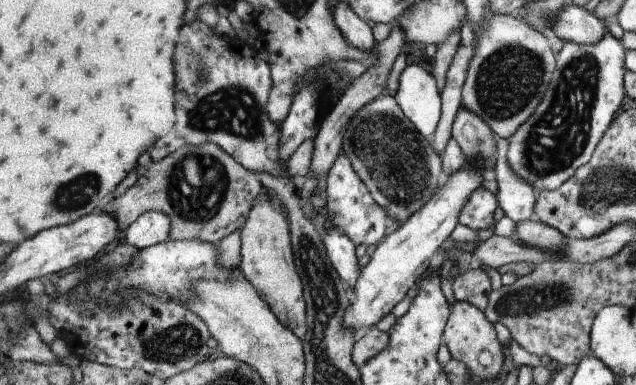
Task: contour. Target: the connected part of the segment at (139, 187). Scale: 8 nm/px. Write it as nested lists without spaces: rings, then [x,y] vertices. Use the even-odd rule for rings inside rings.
[[[217,144],[183,146],[165,160],[151,162],[145,176],[141,176],[123,196],[113,198],[103,212],[117,220],[119,232],[127,232],[133,222],[147,212],[163,212],[171,218],[171,242],[205,240],[221,244],[221,240],[235,230],[243,232],[259,194],[265,192],[267,188],[263,188],[259,174],[241,166]]]

